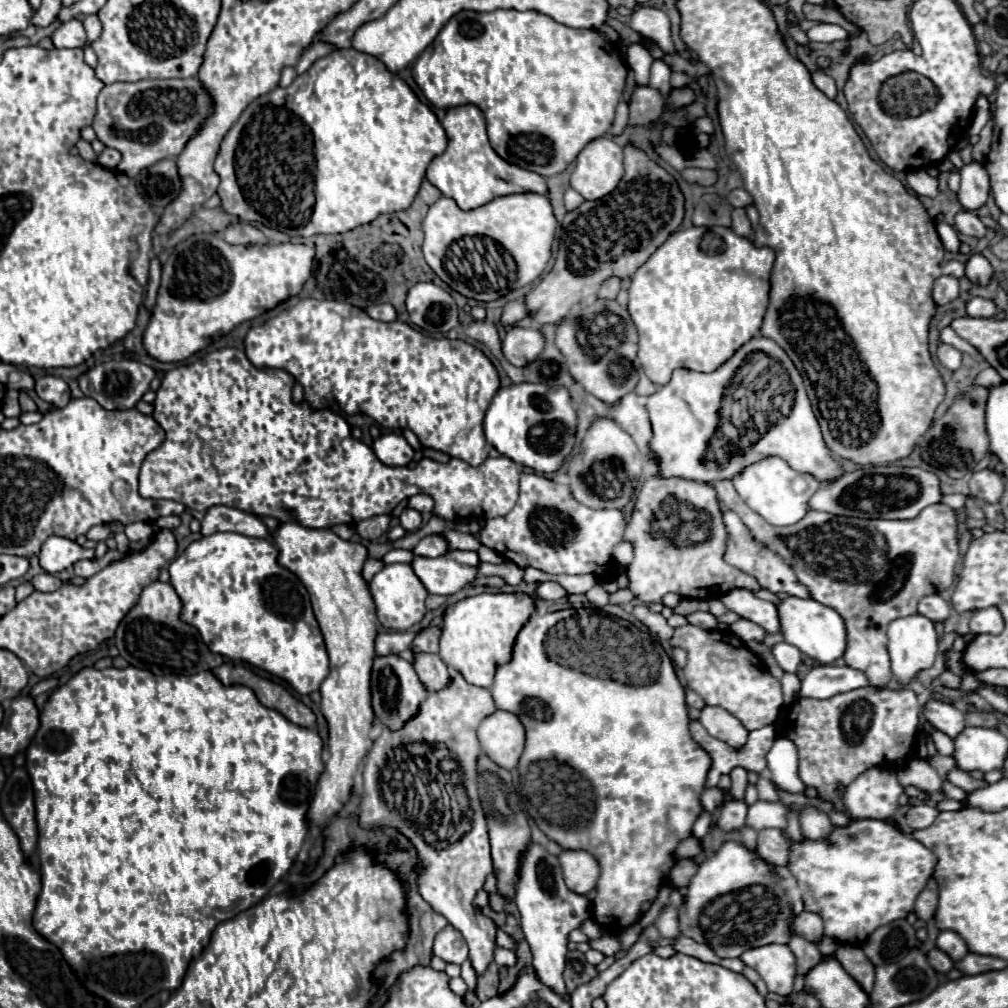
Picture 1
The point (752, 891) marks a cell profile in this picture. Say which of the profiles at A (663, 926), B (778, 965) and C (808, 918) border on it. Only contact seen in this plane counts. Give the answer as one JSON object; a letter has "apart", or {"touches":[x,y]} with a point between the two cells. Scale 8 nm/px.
{"A":{"touches":[678,922]},"B":{"touches":[763,945]},"C":{"touches":[792,923]}}

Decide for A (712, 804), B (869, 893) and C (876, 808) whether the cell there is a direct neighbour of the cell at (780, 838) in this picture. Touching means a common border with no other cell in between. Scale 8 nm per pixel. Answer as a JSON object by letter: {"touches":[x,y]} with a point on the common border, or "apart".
{"A":"apart","B":{"touches":[789,854]},"C":"apart"}

